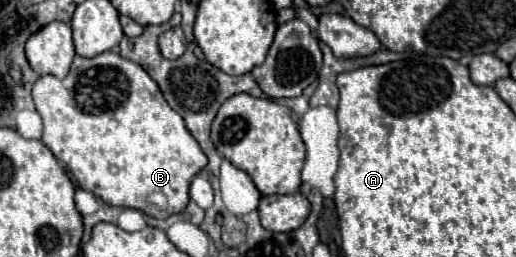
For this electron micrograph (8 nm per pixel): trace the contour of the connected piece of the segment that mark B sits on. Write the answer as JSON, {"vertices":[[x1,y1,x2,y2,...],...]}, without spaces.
{"vertices":[[103,52,95,58,83,58,83,56,75,56,73,64,71,64,71,72,67,74,67,78,59,80,55,76,41,76,35,86,33,86,33,100,37,106,37,112,43,118,43,142,49,146,49,150,55,154,57,160,61,160,67,170,75,176,75,180,79,182,81,188,93,192,97,198,101,198,105,204,109,206,121,206,121,208,135,208,145,212,151,218,169,218,171,214,183,212,185,206,189,204,189,186,191,180,205,168,207,164,207,156,201,152,197,140,193,140,191,132,185,128,183,118,167,104,167,100,163,98,157,82,135,62,119,56,117,52]]}

